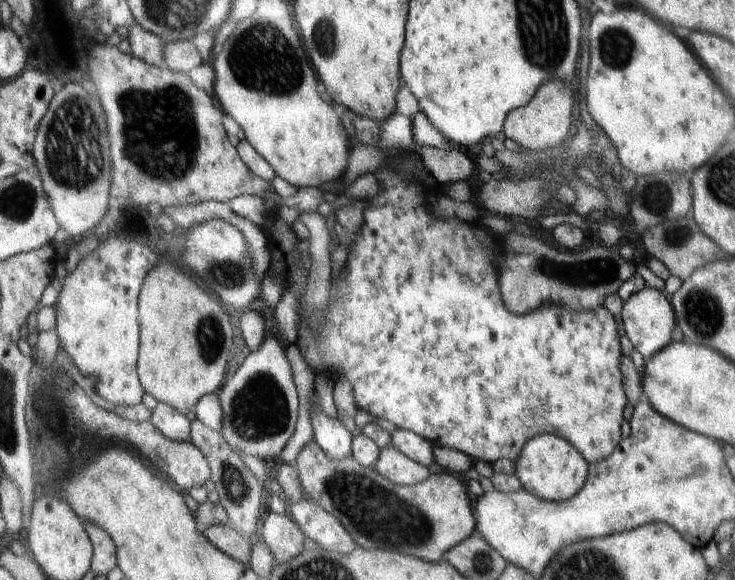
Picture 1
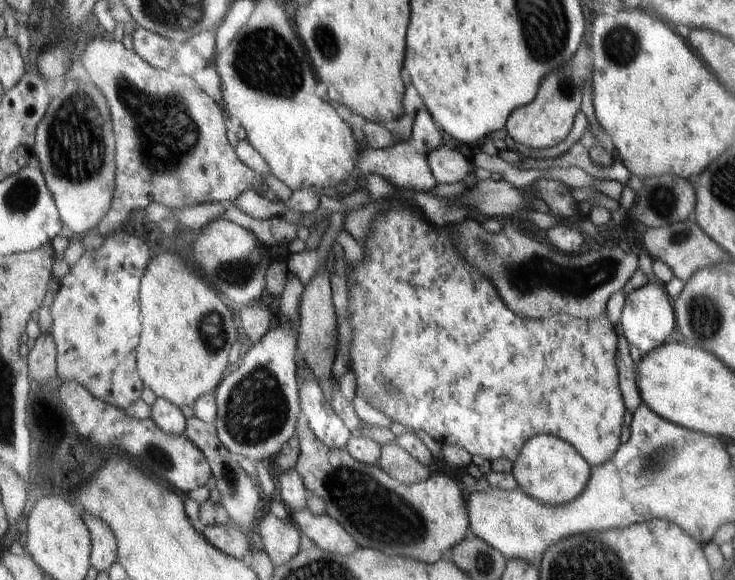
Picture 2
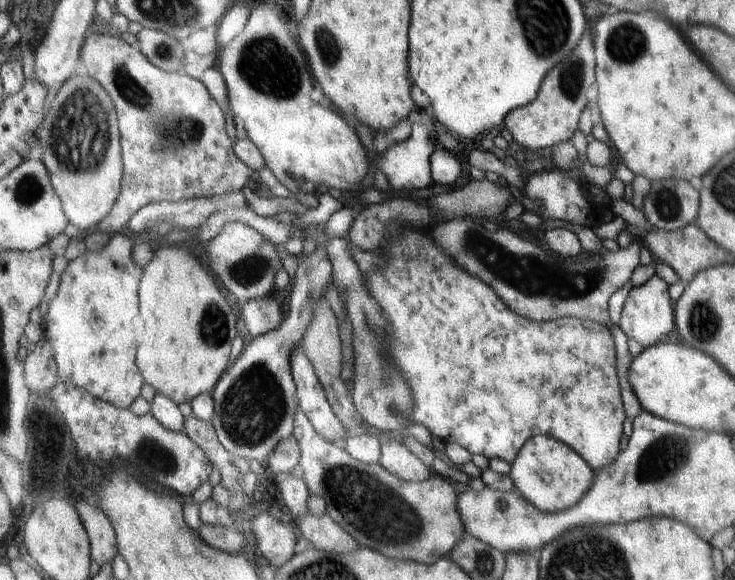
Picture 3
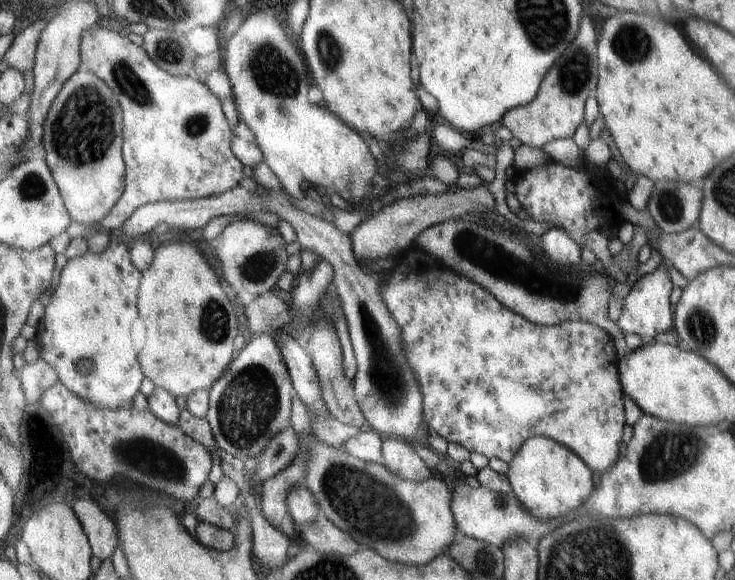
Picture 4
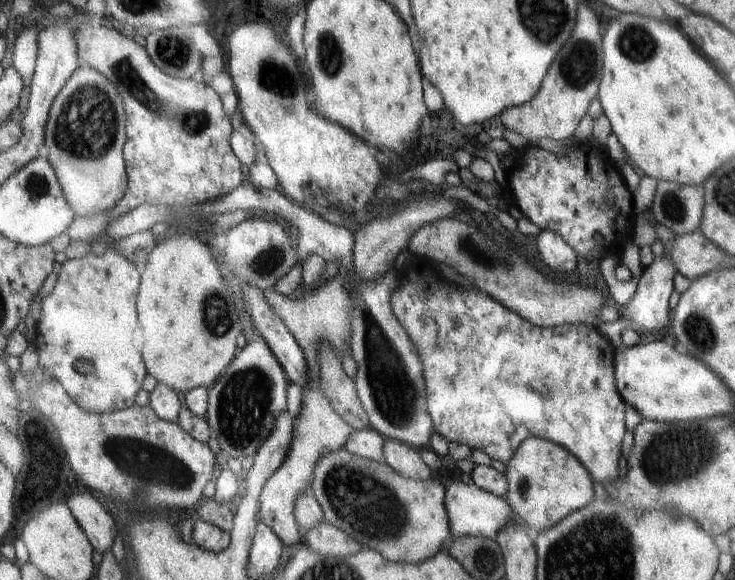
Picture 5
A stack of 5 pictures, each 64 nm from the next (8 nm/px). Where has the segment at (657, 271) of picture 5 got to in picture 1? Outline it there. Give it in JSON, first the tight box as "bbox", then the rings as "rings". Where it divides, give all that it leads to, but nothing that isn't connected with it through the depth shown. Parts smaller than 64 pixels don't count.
{"bbox":[620,286,675,359],"rings":[[[645,286],[639,292],[629,296],[625,302],[622,302],[620,312],[621,326],[623,326],[622,334],[627,336],[632,348],[635,348],[643,359],[649,358],[653,352],[657,352],[669,344],[671,332],[675,326],[673,313],[668,296],[663,296],[657,289]]]}

